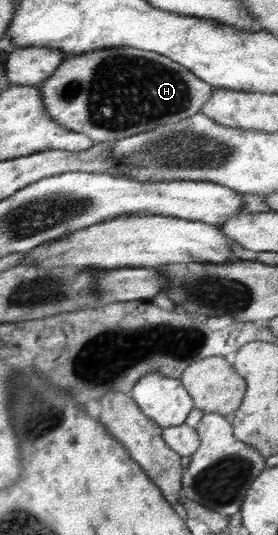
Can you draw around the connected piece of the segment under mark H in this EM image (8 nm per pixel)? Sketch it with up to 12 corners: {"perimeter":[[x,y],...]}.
{"perimeter":[[131,46],[65,59],[51,120],[95,143],[191,117],[211,84]]}

